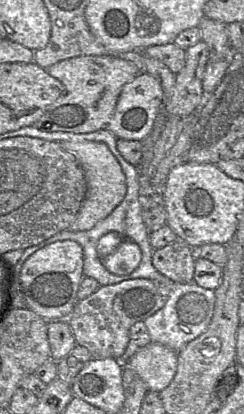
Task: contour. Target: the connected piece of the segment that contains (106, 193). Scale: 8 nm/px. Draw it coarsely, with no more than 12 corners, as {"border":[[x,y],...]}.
{"border":[[60,142],[86,196],[67,230],[86,231],[124,199],[126,178],[101,142]]}

